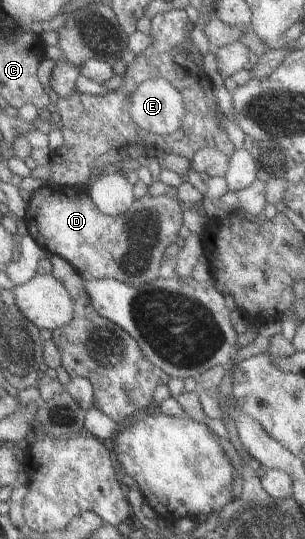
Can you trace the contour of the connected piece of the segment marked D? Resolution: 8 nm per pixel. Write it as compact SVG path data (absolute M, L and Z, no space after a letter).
M59 185L40 186L31 192L22 217L28 235L48 254L57 255L66 260L83 279L113 279L139 287L151 283L158 277L158 268L165 249L175 242L177 232L182 225L182 212L179 200L175 199L171 189L155 198L135 199L133 206L123 214L112 217L97 210L89 195L77 186Z

